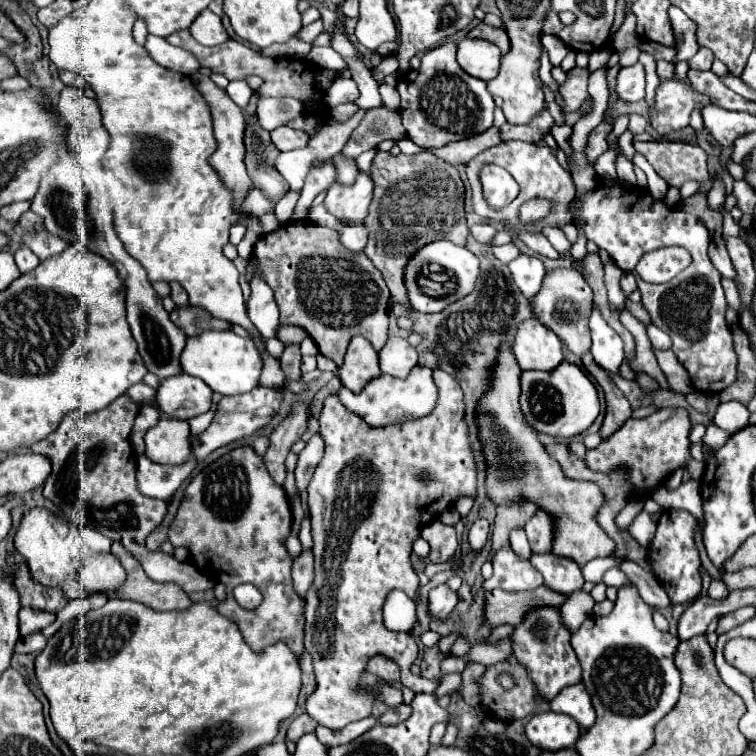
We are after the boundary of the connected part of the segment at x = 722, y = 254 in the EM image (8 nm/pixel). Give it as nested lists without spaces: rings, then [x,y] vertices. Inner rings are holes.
[[[716,237],[712,241],[712,245],[710,245],[710,259],[716,265],[716,269],[722,273],[722,277],[732,279],[736,283],[736,269],[732,265],[730,255],[728,255],[728,251],[726,251],[726,247],[724,247],[724,243],[722,243],[720,237]]]

